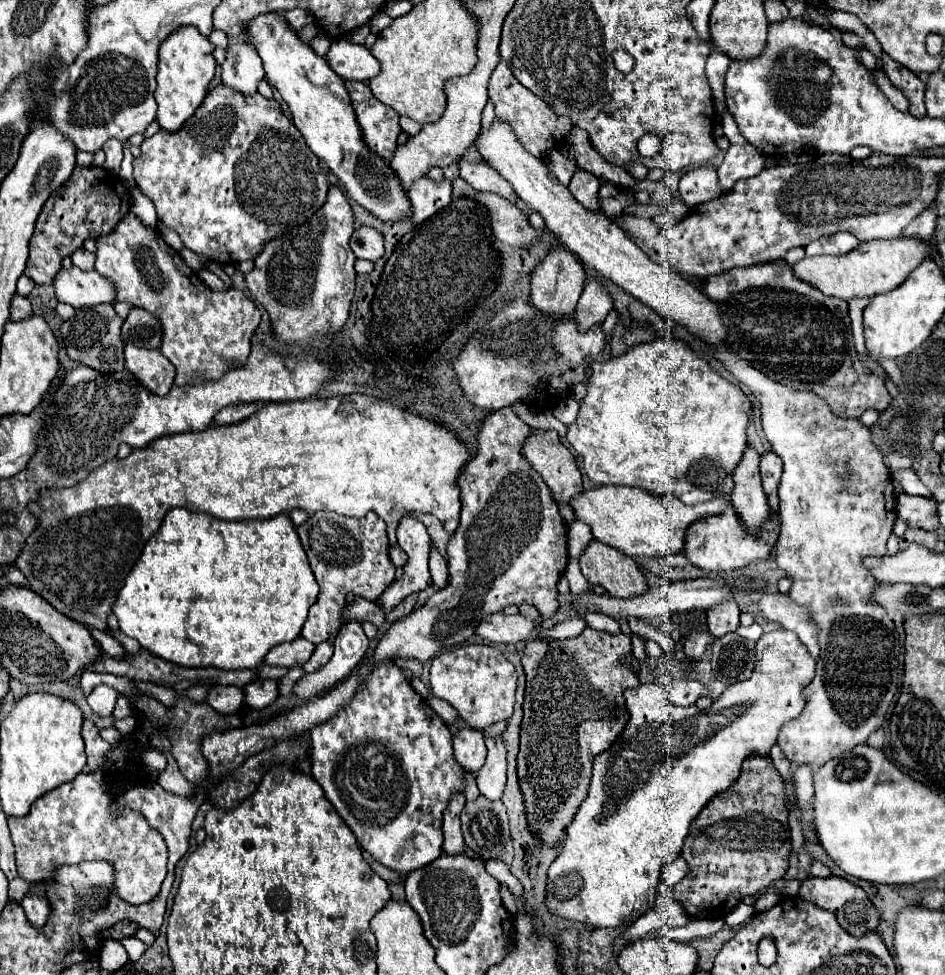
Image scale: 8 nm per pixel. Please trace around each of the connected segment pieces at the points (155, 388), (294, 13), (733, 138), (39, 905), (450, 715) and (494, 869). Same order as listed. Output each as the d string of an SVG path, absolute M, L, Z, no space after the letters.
M133 343L125 345L125 365L137 381L151 393L163 397L169 393L175 377L173 363L163 357L157 349L141 349Z
M291 9L291 11L287 11L285 13L285 19L287 19L287 23L293 27L293 29L301 29L301 27L305 27L307 23L313 23L313 15L309 13L309 11L303 11L303 9Z
M727 111L723 113L721 125L725 131L725 137L731 141L731 147L725 153L725 159L719 167L719 185L721 185L721 189L729 191L735 185L735 181L757 175L763 169L765 157L759 155L755 149L751 149L751 145L743 139L731 113L727 113Z
M25 895L25 899L21 901L21 907L25 911L25 917L29 919L29 923L35 929L43 929L47 923L47 917L51 913L49 901L45 897L37 897L37 895Z
M429 695L427 703L431 705L431 709L449 725L459 725L459 713L455 713L455 709L451 709L451 705L447 705L443 699L437 699L435 695Z
M489 859L487 865L485 865L485 871L487 871L489 875L493 875L499 883L505 883L505 885L513 891L513 895L517 897L517 907L521 909L523 903L525 903L525 899L523 899L523 887L521 887L521 883L509 873L509 867L507 867L503 861L499 861L499 859Z

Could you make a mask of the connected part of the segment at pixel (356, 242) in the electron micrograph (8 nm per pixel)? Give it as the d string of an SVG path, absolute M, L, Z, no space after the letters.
M357 227L351 235L351 249L359 259L377 261L385 253L383 235L373 227Z

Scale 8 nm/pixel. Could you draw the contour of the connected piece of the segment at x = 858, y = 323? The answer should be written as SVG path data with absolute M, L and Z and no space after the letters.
M853 297L849 301L849 315L851 315L851 323L853 323L853 337L855 337L855 347L857 347L857 353L867 353L865 349L865 339L863 339L863 309L869 305L869 299L863 297Z

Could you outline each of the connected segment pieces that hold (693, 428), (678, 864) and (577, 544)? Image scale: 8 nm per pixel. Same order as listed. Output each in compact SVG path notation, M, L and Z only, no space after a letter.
M655 339L651 343L633 345L621 357L613 357L609 361L593 361L591 369L593 369L593 375L587 383L587 395L581 401L577 421L573 425L569 425L567 441L583 457L583 469L593 483L597 483L597 485L599 483L617 483L617 485L639 487L653 495L673 495L687 505L695 505L695 503L709 501L709 499L731 493L731 489L733 489L731 471L735 471L735 465L739 465L739 461L743 459L743 453L747 449L747 427L749 427L749 419L753 413L753 405L751 405L749 397L737 385L729 383L719 373L715 373L709 367L709 363L705 359L697 357L697 353L685 341L671 341L671 339Z
M679 855L679 857L675 857L671 863L663 865L660 879L663 877L663 879L669 883L669 887L673 887L673 885L676 885L687 875L687 871L689 871L689 865L687 865L687 861Z
M583 521L571 523L569 525L569 557L579 557L583 547L591 541L593 533L591 529L587 529L587 525Z

